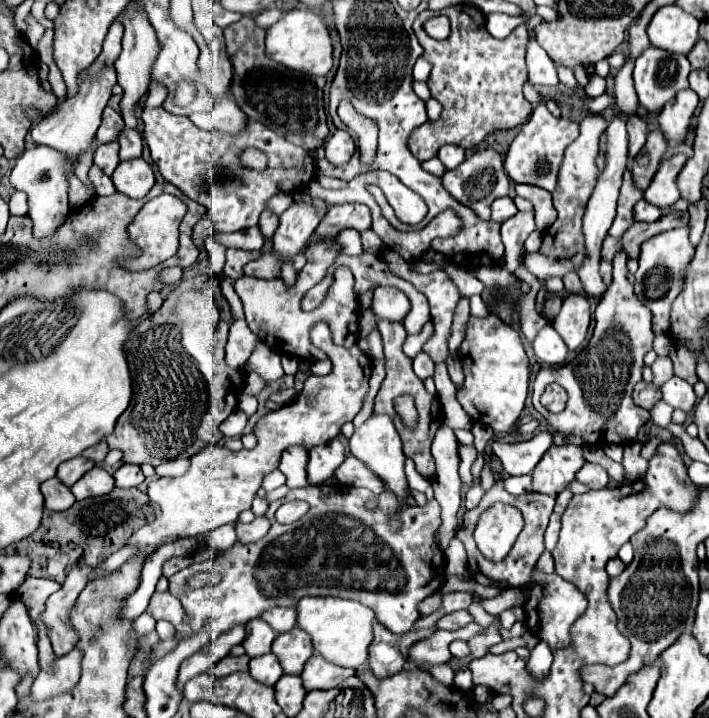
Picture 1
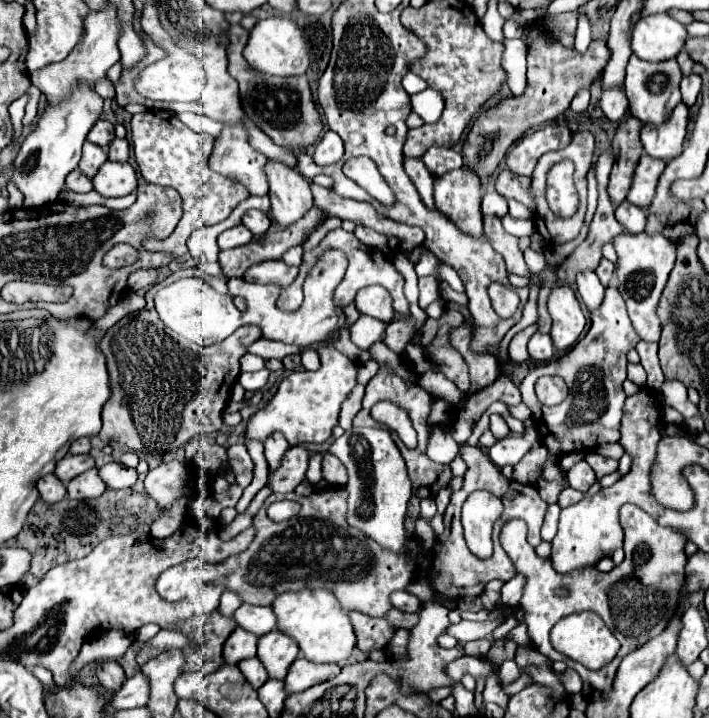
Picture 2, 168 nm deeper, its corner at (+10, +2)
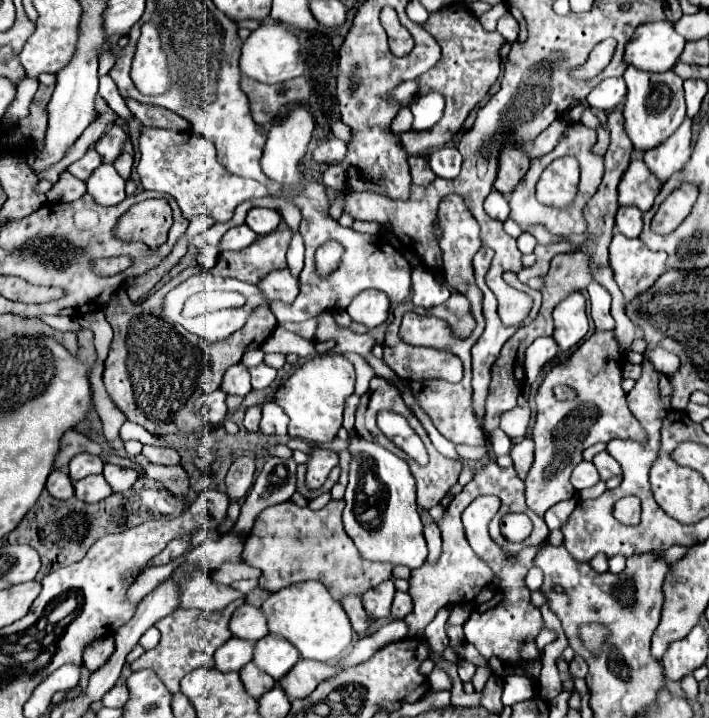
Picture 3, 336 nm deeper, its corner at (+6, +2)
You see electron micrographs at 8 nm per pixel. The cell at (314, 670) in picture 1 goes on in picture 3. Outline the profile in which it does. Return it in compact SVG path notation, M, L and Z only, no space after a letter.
M301 658L293 666L293 670L289 670L289 674L285 674L285 678L279 680L279 686L285 688L285 694L289 696L289 700L307 698L317 688L319 682L323 682L333 674L337 674L333 666Z

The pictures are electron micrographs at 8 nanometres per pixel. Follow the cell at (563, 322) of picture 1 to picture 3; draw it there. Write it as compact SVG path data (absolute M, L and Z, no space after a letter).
M581 292L569 294L555 310L553 310L553 338L557 346L567 352L573 346L577 346L583 336L589 330L589 320L587 320L587 308L585 308L585 296Z

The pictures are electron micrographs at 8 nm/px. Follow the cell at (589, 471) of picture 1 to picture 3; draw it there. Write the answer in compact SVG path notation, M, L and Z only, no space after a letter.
M581 462L573 474L571 474L571 484L575 486L575 490L585 490L585 488L591 488L599 482L599 472L595 468L593 462Z

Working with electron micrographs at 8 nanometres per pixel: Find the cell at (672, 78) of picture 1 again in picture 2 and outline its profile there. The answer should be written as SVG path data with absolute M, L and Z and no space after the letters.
M633 54L629 58L627 76L625 76L625 92L627 92L627 100L629 100L629 112L635 118L639 118L641 122L661 124L663 120L667 120L671 108L681 100L679 82L681 82L681 68L675 58L663 60L663 62L645 62Z

